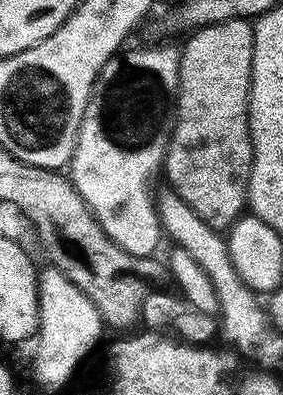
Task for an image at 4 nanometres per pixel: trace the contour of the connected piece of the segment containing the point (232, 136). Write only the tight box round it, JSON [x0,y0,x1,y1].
[165,18,255,232]

